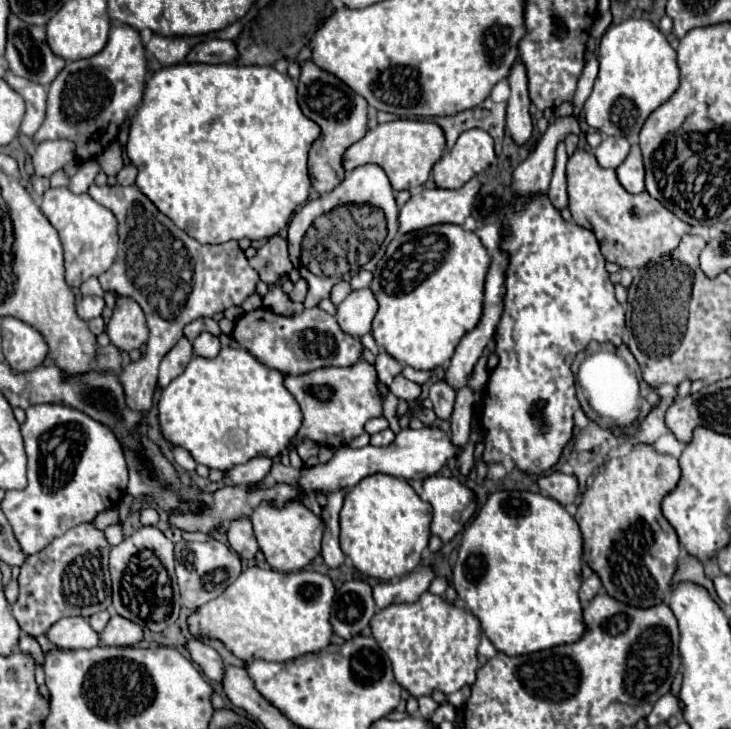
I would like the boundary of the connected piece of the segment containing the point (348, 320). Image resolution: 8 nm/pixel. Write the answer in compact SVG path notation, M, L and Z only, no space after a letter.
M370 288L352 290L348 298L338 306L338 324L350 336L362 336L370 332L378 302Z

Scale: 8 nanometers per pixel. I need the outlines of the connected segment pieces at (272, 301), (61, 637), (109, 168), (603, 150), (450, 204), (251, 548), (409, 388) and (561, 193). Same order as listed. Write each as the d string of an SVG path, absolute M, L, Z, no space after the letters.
M274 286L266 292L264 296L264 306L270 308L272 312L276 314L284 314L284 316L292 316L292 314L298 314L304 310L304 306L300 302L292 302L288 298L288 294L280 288L280 286Z
M62 618L48 630L50 642L58 648L74 650L74 648L94 648L100 644L100 634L92 630L88 618Z
M114 140L112 144L108 144L102 154L98 156L98 164L102 166L102 170L108 174L108 176L114 176L122 170L124 166L124 160L122 160L122 146L118 140Z
M604 138L602 144L594 150L594 156L604 168L618 168L630 152L630 142L626 138Z
M480 176L472 178L470 182L466 182L462 188L458 190L442 190L442 188L426 188L424 192L412 196L400 210L400 234L412 232L412 230L422 230L426 226L434 226L434 224L442 224L442 222L450 222L450 224L464 224L464 220L470 216L476 194L480 192L482 182Z
M240 516L232 522L226 524L228 528L228 542L230 542L230 548L234 552L238 552L242 558L254 558L254 554L258 552L258 542L256 542L256 536L254 536L254 530L252 530L252 522L248 516Z
M398 374L398 376L394 378L394 382L390 384L390 392L392 392L396 398L408 398L408 400L418 402L422 388L420 388L420 384L416 384L416 382L412 382L412 380L406 380L402 374Z
M565 142L558 144L556 150L556 166L554 166L554 174L552 174L552 182L550 182L550 190L548 190L548 198L550 202L562 210L568 204L568 194L566 194L566 156Z

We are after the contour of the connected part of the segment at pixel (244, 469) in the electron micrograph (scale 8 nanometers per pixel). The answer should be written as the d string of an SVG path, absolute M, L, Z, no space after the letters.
M252 458L246 464L232 466L230 470L210 470L208 478L210 482L222 482L224 478L230 478L234 486L248 486L260 482L268 472L270 472L272 460L270 458Z

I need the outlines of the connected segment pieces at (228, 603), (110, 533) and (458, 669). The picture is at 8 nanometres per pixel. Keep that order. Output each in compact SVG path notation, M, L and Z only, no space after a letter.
M264 566L246 568L224 594L206 602L188 618L192 636L220 640L236 658L286 662L324 650L334 634L328 622L336 594L330 576L310 570L278 572Z
M114 524L114 526L108 526L104 530L104 536L108 538L108 544L110 546L118 546L122 542L122 526L120 524Z
M424 592L414 604L392 604L378 610L370 628L392 662L396 682L410 696L430 696L434 690L448 696L462 686L474 684L482 628L478 618L468 610L450 604L442 596Z

